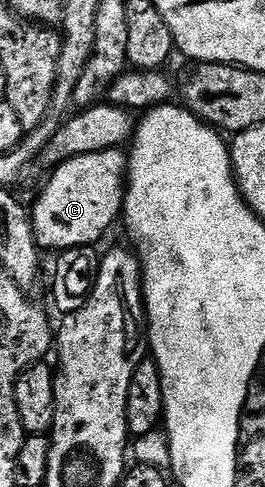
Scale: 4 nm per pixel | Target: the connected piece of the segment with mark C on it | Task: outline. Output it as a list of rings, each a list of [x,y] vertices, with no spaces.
[[[119,148],[102,150],[98,154],[82,154],[81,157],[70,158],[64,164],[59,164],[51,173],[52,177],[44,184],[36,205],[31,205],[32,226],[36,235],[36,243],[41,249],[56,248],[86,248],[99,245],[99,240],[112,228],[112,223],[119,221],[124,206],[126,191],[126,156]]]

